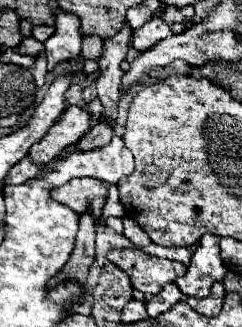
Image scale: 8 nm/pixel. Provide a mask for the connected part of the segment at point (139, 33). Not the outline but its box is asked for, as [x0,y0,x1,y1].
[133,16,175,52]

